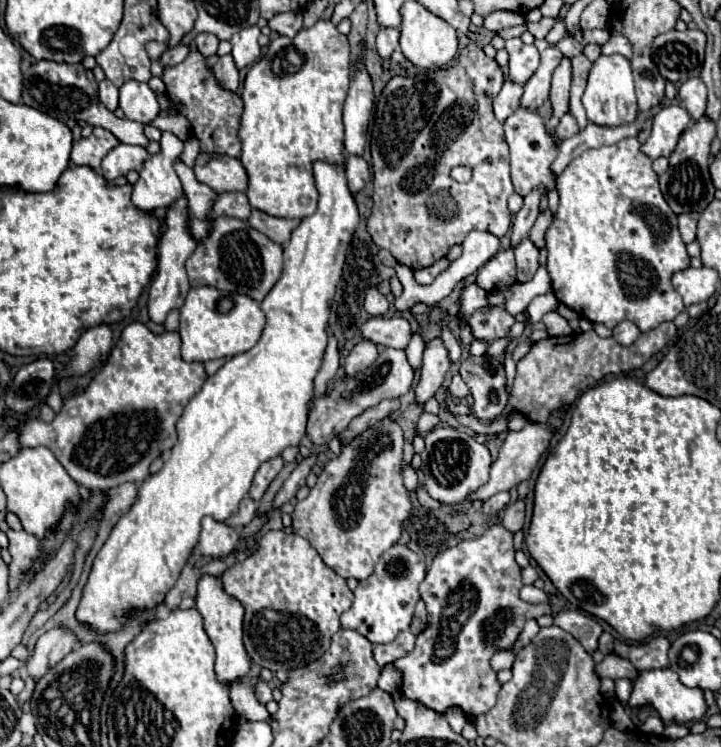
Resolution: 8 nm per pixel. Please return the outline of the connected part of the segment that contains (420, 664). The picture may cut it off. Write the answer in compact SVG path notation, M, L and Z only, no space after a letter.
M491 525L481 537L471 541L461 541L459 545L439 553L431 569L427 571L427 577L419 585L421 599L427 605L429 613L429 625L425 631L417 635L415 649L397 659L395 667L401 671L401 693L407 699L413 699L437 713L447 711L449 707L459 707L463 713L473 719L485 711L489 711L495 701L497 693L501 689L501 683L497 681L497 673L491 669L489 661L491 657L501 649L511 649L517 641L523 623L531 617L549 615L551 607L547 603L531 605L519 599L521 583L521 567L515 563L515 549L513 549L513 535L501 525Z

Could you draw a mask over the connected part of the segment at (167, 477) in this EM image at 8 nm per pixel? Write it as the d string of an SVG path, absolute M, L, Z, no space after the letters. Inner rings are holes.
M315 161L313 173L319 189L319 205L313 215L299 223L285 245L281 279L261 301L261 311L265 313L267 323L259 343L253 349L231 357L215 375L207 377L203 389L189 401L181 419L177 421L179 439L171 449L171 457L165 461L161 471L149 475L139 485L135 503L115 523L109 539L93 561L75 617L79 623L89 625L99 635L119 631L135 615L133 611L159 605L175 585L181 569L197 545L201 519L209 515L217 521L225 521L229 515L233 515L233 511L239 507L239 501L247 495L257 467L281 455L285 447L297 447L305 435L309 413L307 403L313 399L313 379L321 369L327 347L329 303L335 297L345 255L359 225L359 209L347 185L345 165Z

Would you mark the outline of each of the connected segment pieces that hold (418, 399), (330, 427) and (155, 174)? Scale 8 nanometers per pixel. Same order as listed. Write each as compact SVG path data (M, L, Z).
M441 339L427 341L425 353L423 353L423 367L421 367L421 377L415 387L415 403L425 405L437 389L443 385L445 373L449 371L449 357L445 351L445 345Z
M385 349L371 367L367 367L357 375L339 377L323 397L313 399L313 409L309 413L307 423L307 437L315 445L327 445L333 437L337 437L349 427L351 419L355 419L369 407L375 407L383 399L405 395L411 389L411 383L413 383L413 367L409 365L405 351Z
M169 131L161 133L159 153L151 155L141 169L139 181L133 189L133 203L141 211L155 211L169 207L183 195L181 181L173 169L175 161L183 153L183 141Z

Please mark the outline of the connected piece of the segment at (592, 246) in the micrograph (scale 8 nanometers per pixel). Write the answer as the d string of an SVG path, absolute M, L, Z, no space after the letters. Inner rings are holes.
M631 137L615 145L603 145L581 153L557 177L557 191L559 209L555 221L547 229L545 241L547 271L559 303L579 313L579 317L603 323L609 329L625 319L633 321L641 331L673 321L685 305L671 285L671 275L687 269L691 259L677 229L677 215L663 199L657 173L651 167L651 159L641 151L641 143Z

